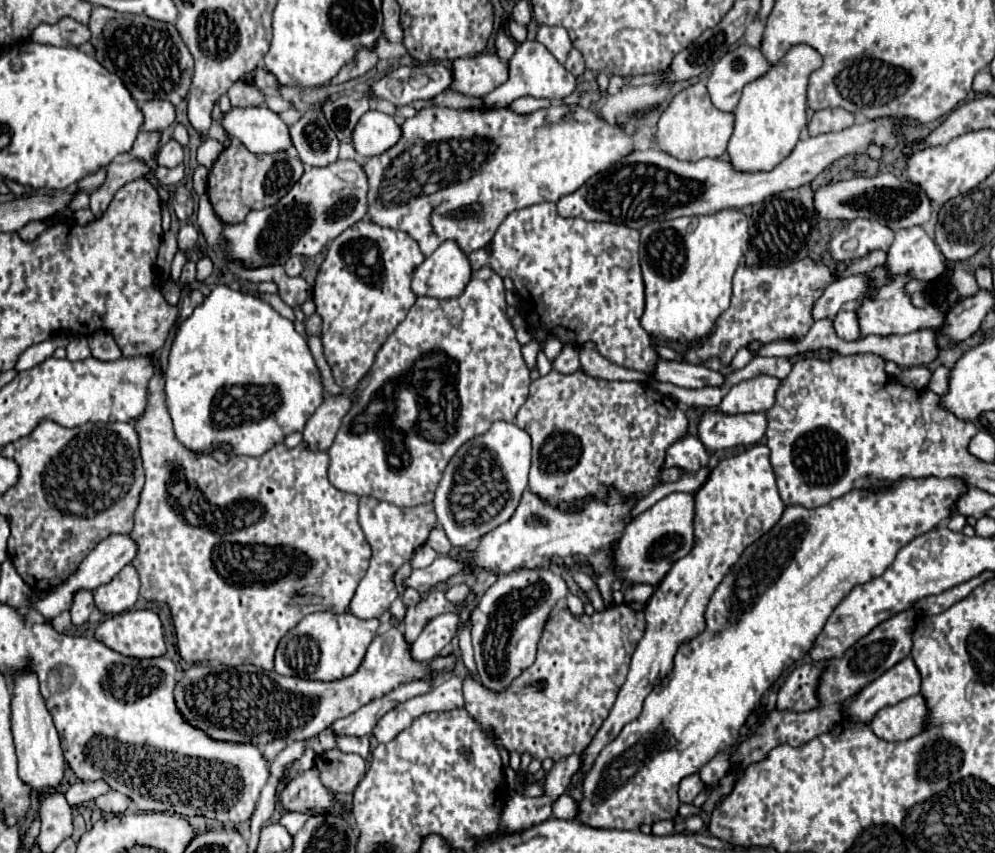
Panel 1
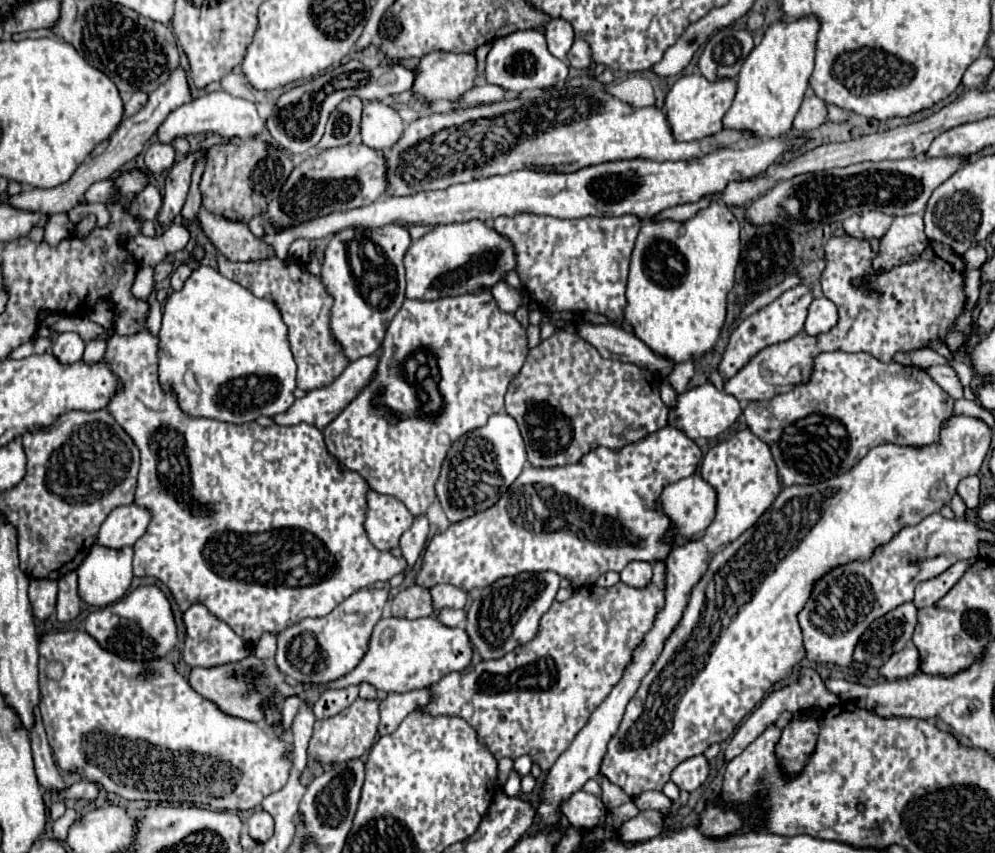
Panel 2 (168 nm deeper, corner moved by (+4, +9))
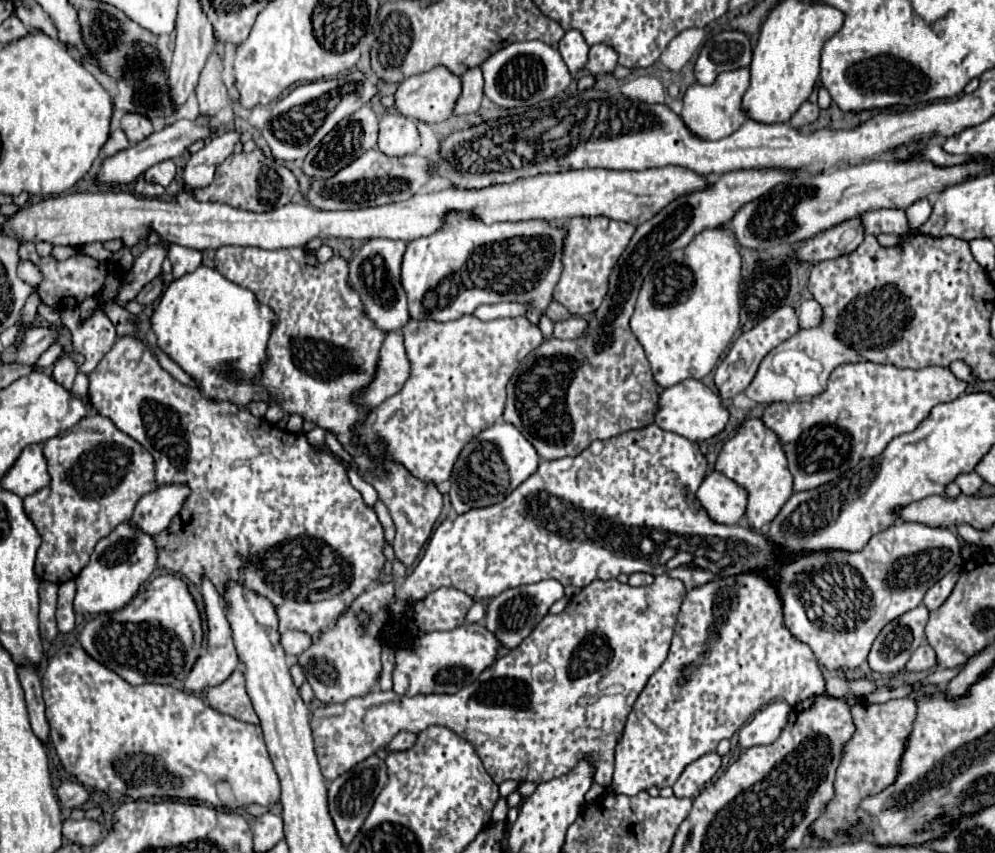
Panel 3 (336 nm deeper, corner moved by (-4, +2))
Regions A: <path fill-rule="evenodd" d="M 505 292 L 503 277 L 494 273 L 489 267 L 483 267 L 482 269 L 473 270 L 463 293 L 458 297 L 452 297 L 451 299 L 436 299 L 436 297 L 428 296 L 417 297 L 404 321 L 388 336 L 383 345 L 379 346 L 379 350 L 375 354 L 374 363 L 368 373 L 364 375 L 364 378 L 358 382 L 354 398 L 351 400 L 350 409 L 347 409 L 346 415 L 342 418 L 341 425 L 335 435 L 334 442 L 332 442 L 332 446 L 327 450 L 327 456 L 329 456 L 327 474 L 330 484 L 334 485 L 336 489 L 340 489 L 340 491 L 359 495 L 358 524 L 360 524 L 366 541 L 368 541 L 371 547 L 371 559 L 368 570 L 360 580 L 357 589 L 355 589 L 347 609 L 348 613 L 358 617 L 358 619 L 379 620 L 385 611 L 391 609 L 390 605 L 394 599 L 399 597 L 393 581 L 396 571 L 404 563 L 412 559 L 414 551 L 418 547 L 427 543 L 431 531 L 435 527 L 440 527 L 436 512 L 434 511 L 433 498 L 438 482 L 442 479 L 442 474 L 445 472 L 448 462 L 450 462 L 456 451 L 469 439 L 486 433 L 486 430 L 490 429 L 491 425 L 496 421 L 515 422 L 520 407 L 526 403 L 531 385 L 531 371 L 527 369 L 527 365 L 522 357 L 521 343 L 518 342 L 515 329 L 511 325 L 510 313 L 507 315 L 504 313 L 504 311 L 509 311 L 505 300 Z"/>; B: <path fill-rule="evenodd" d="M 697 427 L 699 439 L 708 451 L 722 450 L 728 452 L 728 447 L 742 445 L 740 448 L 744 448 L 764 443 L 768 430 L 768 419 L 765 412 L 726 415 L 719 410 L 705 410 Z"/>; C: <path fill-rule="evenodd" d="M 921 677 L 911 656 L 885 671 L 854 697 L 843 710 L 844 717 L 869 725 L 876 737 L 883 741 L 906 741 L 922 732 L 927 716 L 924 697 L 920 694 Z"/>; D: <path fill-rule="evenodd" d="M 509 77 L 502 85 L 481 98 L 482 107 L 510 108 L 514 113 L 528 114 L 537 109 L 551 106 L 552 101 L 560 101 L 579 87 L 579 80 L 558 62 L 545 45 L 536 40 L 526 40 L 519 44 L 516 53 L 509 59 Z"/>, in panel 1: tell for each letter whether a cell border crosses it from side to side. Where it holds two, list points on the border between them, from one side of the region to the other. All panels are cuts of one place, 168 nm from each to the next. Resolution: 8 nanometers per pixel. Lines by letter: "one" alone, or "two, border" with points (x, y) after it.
A: two, border (359, 497), (370, 495), (400, 506), (413, 506), (424, 502), (432, 502)
B: one
C: two, border (919, 694), (908, 696), (895, 704), (885, 706), (873, 717), (869, 725)
D: two, border (551, 101), (543, 97), (538, 99), (529, 95), (520, 96), (509, 107)

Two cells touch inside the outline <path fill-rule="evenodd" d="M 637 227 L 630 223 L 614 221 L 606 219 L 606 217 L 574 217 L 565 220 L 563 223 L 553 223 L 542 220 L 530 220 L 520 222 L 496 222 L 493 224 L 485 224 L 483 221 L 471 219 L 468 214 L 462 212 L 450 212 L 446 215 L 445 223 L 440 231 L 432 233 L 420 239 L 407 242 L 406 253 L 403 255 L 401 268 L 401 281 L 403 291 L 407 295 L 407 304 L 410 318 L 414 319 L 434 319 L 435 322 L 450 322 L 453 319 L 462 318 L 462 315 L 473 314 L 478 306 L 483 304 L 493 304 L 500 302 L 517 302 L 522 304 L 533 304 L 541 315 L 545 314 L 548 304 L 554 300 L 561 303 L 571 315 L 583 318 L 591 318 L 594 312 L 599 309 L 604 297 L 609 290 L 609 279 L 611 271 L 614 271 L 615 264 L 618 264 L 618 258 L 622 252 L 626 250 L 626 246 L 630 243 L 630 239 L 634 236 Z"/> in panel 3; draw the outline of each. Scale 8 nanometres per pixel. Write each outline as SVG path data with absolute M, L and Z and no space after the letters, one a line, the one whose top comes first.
M448 213L440 231L407 242L402 259L401 281L407 295L410 318L450 322L462 318L462 315L473 314L478 306L500 302L530 303L544 315L553 300L554 287L560 280L564 238L562 223L530 220L485 224L471 219L466 213Z
M574 217L562 223L565 238L562 245L562 271L553 291L553 300L561 303L571 315L591 318L609 290L611 271L626 250L637 227L606 217Z

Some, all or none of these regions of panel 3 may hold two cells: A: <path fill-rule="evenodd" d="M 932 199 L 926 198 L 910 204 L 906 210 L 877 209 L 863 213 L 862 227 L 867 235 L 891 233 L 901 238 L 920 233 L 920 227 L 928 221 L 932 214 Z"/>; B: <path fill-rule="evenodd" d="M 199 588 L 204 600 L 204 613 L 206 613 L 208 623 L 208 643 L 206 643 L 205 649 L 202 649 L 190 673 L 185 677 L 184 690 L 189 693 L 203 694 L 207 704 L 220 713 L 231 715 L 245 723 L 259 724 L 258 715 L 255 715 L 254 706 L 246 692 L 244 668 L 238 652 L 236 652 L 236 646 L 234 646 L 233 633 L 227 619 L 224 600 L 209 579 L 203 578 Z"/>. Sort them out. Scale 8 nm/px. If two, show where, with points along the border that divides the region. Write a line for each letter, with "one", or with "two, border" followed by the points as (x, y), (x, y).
A: two, border (905, 210), (908, 228), (900, 236)
B: two, border (240, 665), (224, 680), (214, 686), (209, 686), (202, 693)

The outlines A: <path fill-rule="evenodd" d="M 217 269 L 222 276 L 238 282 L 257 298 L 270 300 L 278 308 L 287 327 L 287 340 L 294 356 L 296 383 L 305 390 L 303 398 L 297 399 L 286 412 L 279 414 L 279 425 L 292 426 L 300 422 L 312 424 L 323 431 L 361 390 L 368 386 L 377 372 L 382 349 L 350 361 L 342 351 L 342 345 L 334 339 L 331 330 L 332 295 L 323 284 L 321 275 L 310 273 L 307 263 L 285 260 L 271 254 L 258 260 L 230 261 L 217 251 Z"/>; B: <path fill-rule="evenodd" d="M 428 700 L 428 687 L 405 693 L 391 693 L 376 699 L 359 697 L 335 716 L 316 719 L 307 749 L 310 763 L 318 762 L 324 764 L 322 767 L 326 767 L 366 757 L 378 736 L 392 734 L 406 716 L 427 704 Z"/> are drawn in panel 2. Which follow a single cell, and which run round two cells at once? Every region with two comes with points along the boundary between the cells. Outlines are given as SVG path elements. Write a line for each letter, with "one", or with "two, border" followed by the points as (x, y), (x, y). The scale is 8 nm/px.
A: two, border (350, 362), (330, 383), (310, 389), (306, 393)
B: two, border (381, 698), (378, 709), (379, 722), (376, 729), (378, 735)

